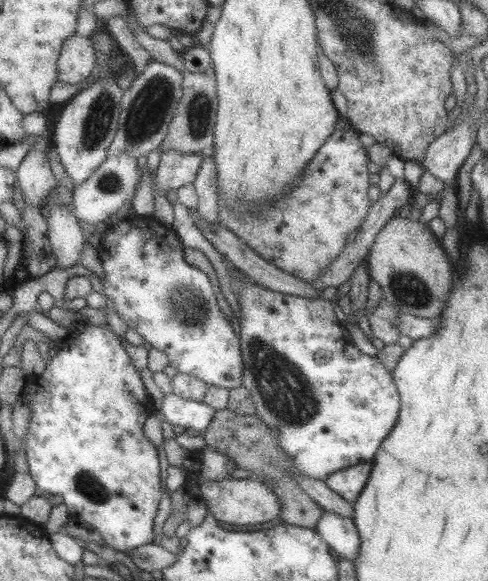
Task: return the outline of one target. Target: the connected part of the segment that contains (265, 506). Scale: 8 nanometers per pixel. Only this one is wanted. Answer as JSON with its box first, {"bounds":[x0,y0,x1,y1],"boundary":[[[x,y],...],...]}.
{"bounds":[199,479,281,526],"boundary":[[[223,479],[207,481],[199,486],[199,499],[206,504],[206,512],[218,522],[230,525],[252,526],[278,518],[281,505],[271,490],[270,484],[263,484],[256,479]]]}

